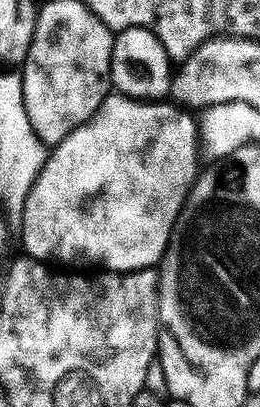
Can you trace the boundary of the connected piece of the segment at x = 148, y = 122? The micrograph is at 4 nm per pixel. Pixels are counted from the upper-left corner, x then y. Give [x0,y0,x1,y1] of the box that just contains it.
[19,92,199,272]

